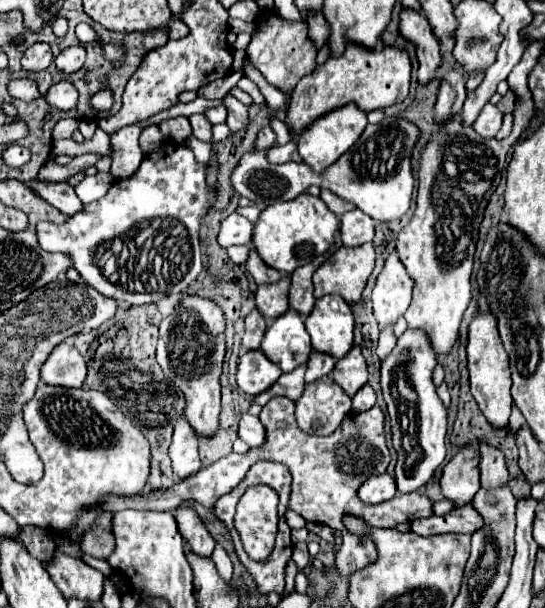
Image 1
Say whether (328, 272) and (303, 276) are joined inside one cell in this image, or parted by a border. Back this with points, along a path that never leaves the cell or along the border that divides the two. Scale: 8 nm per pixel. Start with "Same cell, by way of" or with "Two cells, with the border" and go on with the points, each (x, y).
Two cells, with the border (317, 300), (314, 297), (313, 293), (313, 275), (316, 273), (316, 270), (333, 254), (333, 252)

